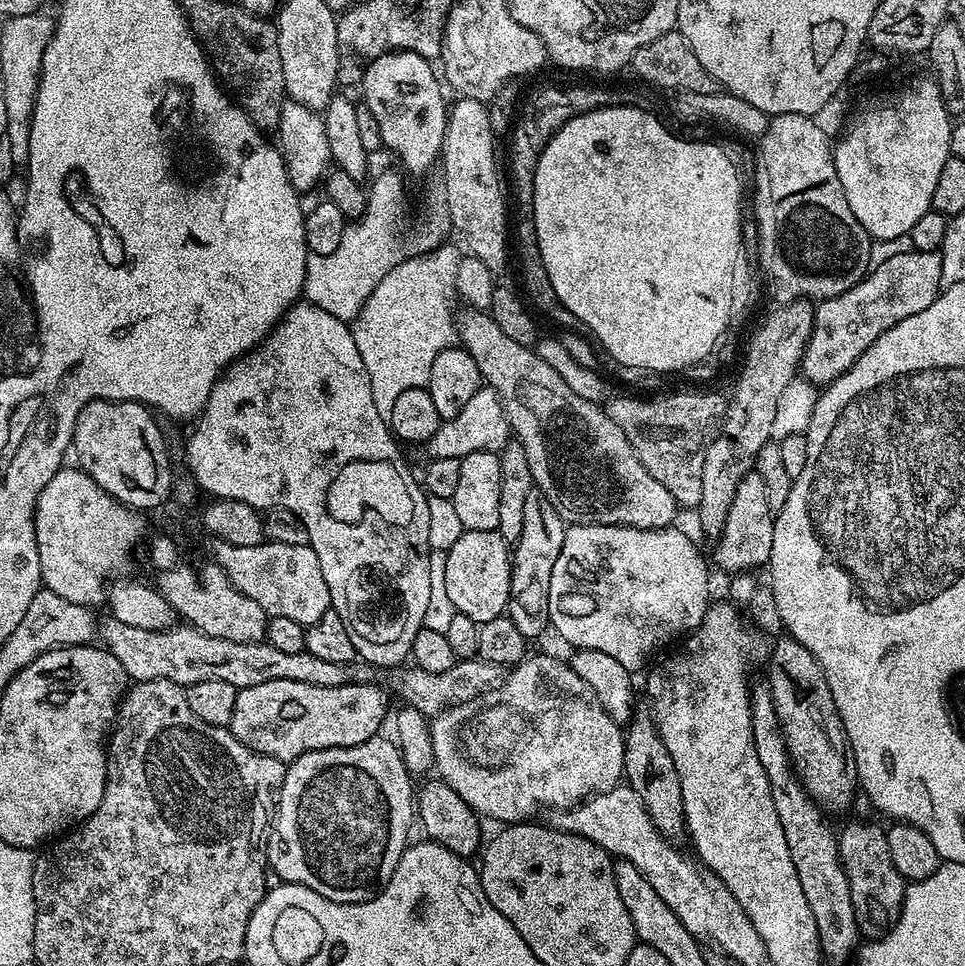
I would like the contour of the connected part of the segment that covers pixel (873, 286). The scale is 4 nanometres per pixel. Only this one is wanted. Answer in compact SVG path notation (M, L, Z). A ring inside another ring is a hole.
M939 252L897 254L875 265L868 275L842 294L815 305L814 326L800 360L803 379L815 386L836 381L890 326L898 326L902 318L910 318L926 310L942 291L942 258Z

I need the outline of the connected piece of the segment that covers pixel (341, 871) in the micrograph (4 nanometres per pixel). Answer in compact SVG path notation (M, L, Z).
M376 735L373 740L362 742L358 746L346 746L345 748L323 748L307 752L291 761L284 769L284 781L278 793L278 799L274 804L274 819L270 825L268 834L268 866L273 873L280 875L279 879L285 884L301 884L318 894L322 898L330 898L330 902L339 904L360 904L369 900L371 896L383 888L384 883L394 874L398 862L402 858L404 849L409 847L408 831L414 828L414 784L407 766L404 764L404 757L400 750L390 739L383 740L383 735Z

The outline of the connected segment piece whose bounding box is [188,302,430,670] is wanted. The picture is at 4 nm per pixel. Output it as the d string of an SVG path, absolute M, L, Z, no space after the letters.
M307 302L293 304L259 348L253 348L247 356L240 357L221 372L210 390L208 404L195 424L196 429L188 440L188 468L192 471L191 479L195 485L209 492L207 495L212 498L246 502L246 506L254 506L261 510L281 508L290 510L290 514L298 514L302 526L306 526L307 545L314 550L314 554L318 554L318 566L322 570L322 578L326 578L326 590L330 590L331 611L336 612L338 618L342 618L342 622L346 625L350 642L354 642L357 657L373 669L376 667L391 670L403 665L412 656L415 635L424 627L424 619L430 603L429 495L424 491L417 473L415 476L408 469L408 464L400 453L401 445L392 435L387 419L382 414L378 414L378 406L374 406L374 393L370 390L370 374L366 374L366 366L362 362L362 354L358 354L358 346L354 346L351 327L345 321L328 314L326 310L319 309L314 304Z

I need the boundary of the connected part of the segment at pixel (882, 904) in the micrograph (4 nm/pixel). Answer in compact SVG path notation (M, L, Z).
M848 824L839 829L838 839L846 882L850 882L850 902L861 933L872 938L879 937L899 918L906 887L902 874L894 870L894 862L890 859L890 842L885 825Z

